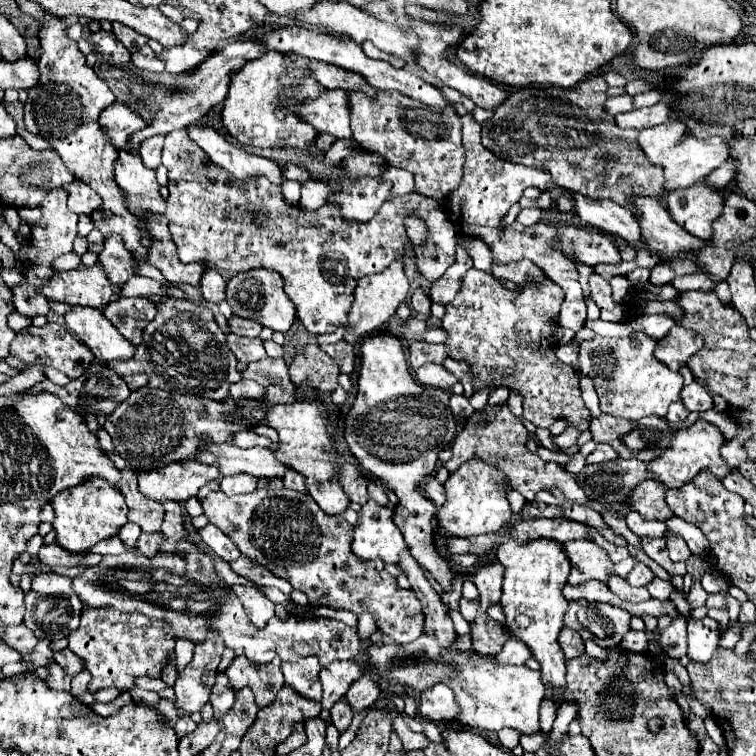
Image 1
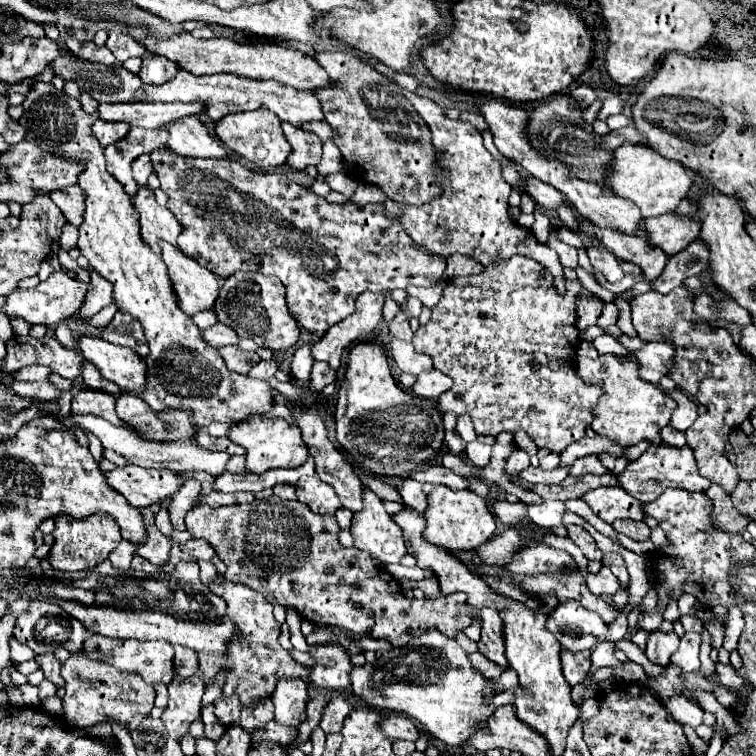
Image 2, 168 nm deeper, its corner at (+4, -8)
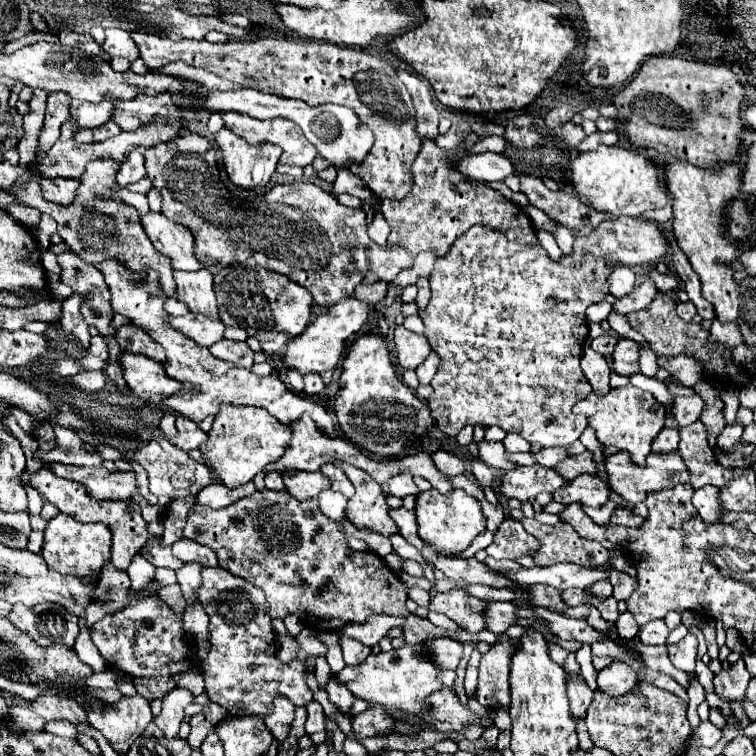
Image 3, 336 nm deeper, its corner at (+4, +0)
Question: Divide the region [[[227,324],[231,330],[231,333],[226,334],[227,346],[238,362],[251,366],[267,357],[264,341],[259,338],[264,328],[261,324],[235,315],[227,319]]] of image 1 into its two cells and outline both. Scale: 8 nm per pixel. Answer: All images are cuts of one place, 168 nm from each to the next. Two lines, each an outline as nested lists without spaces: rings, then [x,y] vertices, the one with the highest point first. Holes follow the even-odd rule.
[[[235,315],[227,319],[227,324],[232,334],[236,334],[237,336],[244,336],[247,338],[259,337],[259,333],[264,328],[261,326],[261,324],[255,323],[254,320],[243,319]]]
[[[232,333],[226,335],[227,346],[238,362],[251,366],[267,357],[266,350],[263,348],[264,341],[261,338],[247,338]]]

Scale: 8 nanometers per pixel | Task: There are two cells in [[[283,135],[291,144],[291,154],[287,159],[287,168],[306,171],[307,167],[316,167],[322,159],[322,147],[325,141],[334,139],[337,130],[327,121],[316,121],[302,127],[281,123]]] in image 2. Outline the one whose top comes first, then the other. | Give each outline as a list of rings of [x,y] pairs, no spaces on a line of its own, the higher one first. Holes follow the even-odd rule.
[[[316,121],[309,124],[304,124],[303,130],[308,130],[308,132],[314,132],[317,137],[320,138],[320,141],[332,140],[334,135],[337,134],[337,130],[332,129],[332,125],[327,123],[327,121]]]
[[[286,122],[281,123],[281,126],[292,149],[287,159],[287,168],[306,171],[307,167],[316,167],[322,159],[324,142],[314,132],[303,130],[303,127]]]

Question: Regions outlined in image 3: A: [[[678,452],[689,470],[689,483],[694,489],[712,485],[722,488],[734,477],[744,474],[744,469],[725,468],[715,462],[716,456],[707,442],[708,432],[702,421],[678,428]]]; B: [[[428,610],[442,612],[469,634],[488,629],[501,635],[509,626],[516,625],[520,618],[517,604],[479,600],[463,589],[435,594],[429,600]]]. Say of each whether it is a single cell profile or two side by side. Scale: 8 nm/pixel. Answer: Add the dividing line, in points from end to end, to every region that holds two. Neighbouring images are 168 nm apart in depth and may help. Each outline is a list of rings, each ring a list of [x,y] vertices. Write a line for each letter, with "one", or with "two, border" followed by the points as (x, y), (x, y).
A: one
B: two, border (489, 602), (483, 613), (487, 628)

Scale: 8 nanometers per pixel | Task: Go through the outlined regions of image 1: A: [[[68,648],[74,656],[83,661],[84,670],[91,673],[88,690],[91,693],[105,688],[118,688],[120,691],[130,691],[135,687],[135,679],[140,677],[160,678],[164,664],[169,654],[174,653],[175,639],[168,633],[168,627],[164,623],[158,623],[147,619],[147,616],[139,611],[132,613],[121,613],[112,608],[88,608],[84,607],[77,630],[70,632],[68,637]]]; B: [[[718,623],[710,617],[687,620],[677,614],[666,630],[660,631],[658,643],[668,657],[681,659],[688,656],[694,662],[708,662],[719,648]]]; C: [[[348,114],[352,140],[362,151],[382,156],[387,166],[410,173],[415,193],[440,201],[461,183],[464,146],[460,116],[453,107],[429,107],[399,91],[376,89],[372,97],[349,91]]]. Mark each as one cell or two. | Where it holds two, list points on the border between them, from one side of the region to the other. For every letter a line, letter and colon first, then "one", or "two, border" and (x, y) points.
A: one
B: two, border (688, 620), (686, 622), (686, 655)
C: one

